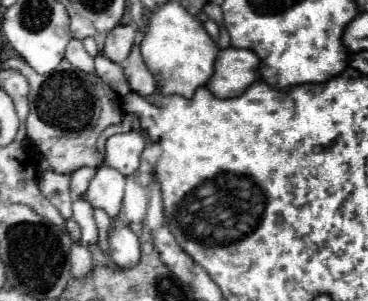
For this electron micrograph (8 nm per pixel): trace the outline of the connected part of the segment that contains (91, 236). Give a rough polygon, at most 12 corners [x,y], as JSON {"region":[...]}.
{"region":[[74,200],[74,220],[82,230],[82,244],[90,246],[98,240],[94,220],[86,220],[86,212],[78,212]]}

